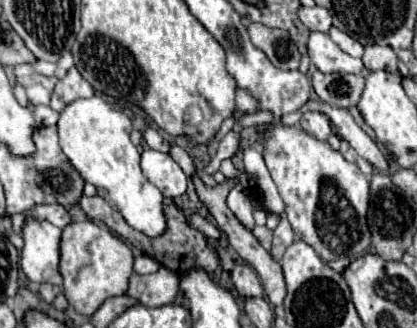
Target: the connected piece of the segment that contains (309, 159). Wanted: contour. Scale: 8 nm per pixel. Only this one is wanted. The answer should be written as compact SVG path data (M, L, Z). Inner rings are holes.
M268 127L262 131L262 155L266 167L286 205L296 239L306 241L324 259L356 259L372 245L366 213L370 203L370 181L354 163L348 163L328 143L322 143L300 127Z

